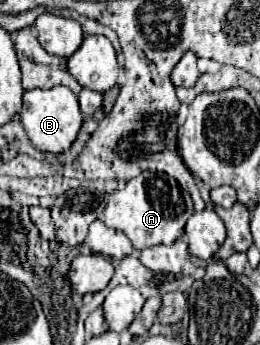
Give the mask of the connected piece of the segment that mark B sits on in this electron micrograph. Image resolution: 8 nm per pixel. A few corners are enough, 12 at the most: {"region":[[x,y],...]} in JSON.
{"region":[[64,87],[28,89],[22,125],[32,145],[60,153],[82,113]]}

